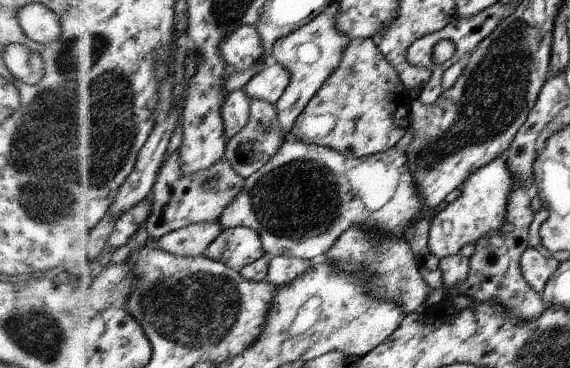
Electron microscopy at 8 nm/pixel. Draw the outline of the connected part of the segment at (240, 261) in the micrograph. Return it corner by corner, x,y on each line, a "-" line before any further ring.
247,226
226,228
206,251
211,259
219,259
240,271
259,261
266,253
261,233

